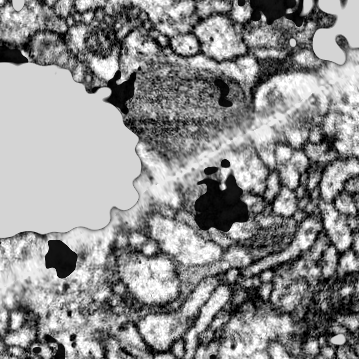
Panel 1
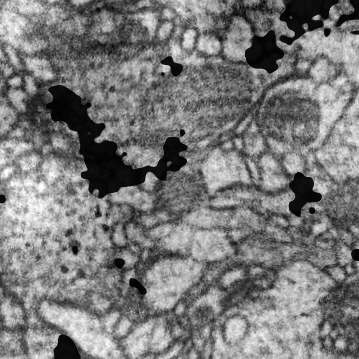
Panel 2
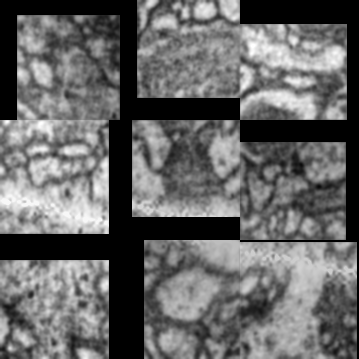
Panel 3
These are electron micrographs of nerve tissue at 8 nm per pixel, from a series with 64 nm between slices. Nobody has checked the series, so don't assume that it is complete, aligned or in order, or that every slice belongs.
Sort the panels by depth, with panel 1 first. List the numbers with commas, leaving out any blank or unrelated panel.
1, 3, 2

